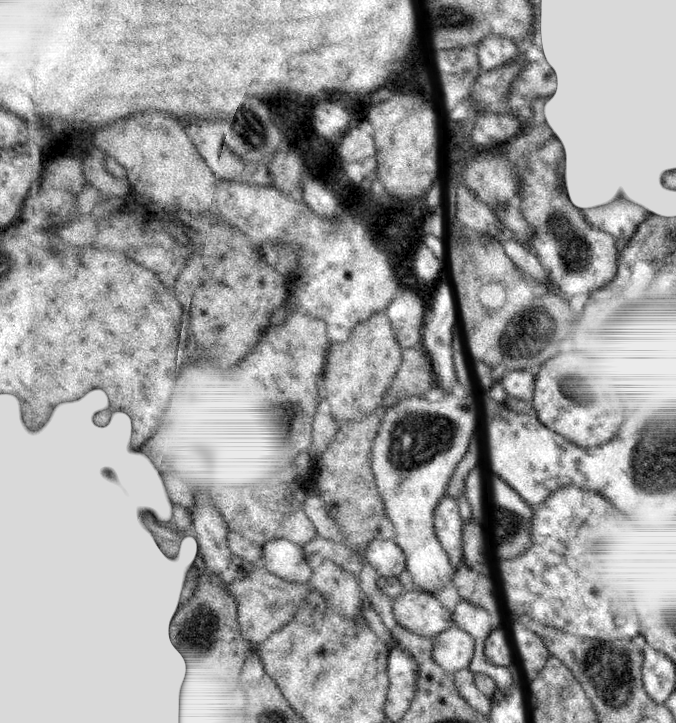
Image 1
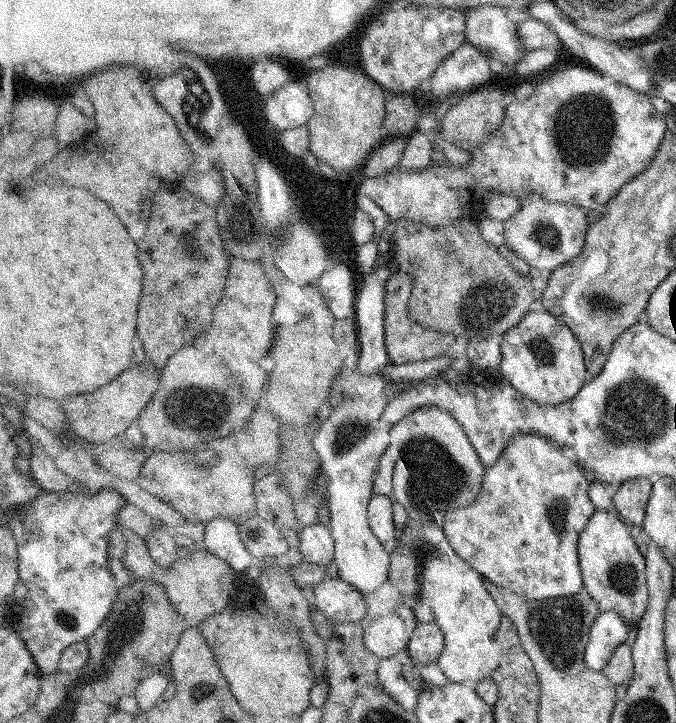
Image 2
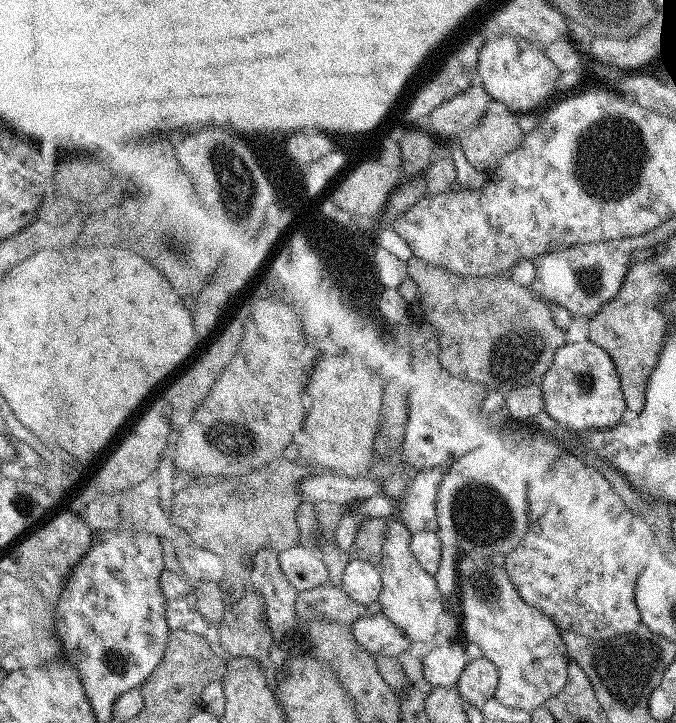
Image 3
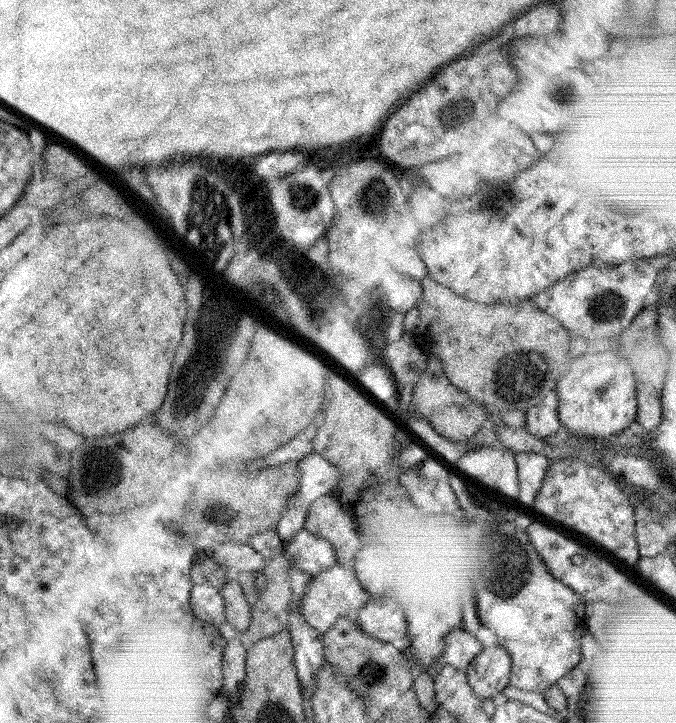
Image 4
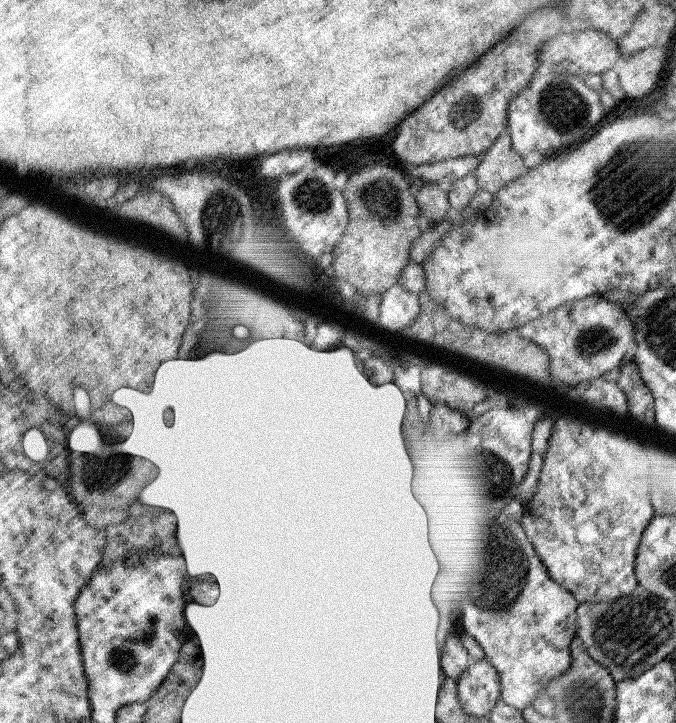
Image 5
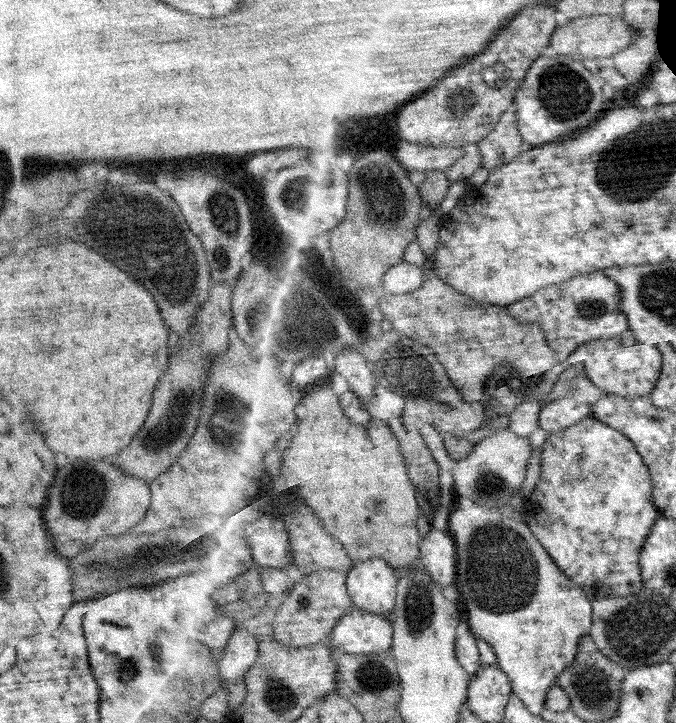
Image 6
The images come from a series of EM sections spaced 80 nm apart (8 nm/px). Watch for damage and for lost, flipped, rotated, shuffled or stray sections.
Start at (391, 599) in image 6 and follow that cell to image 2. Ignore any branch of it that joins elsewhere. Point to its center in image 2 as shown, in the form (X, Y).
(318, 545)

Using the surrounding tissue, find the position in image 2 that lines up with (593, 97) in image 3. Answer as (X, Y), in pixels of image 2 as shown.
(576, 69)

